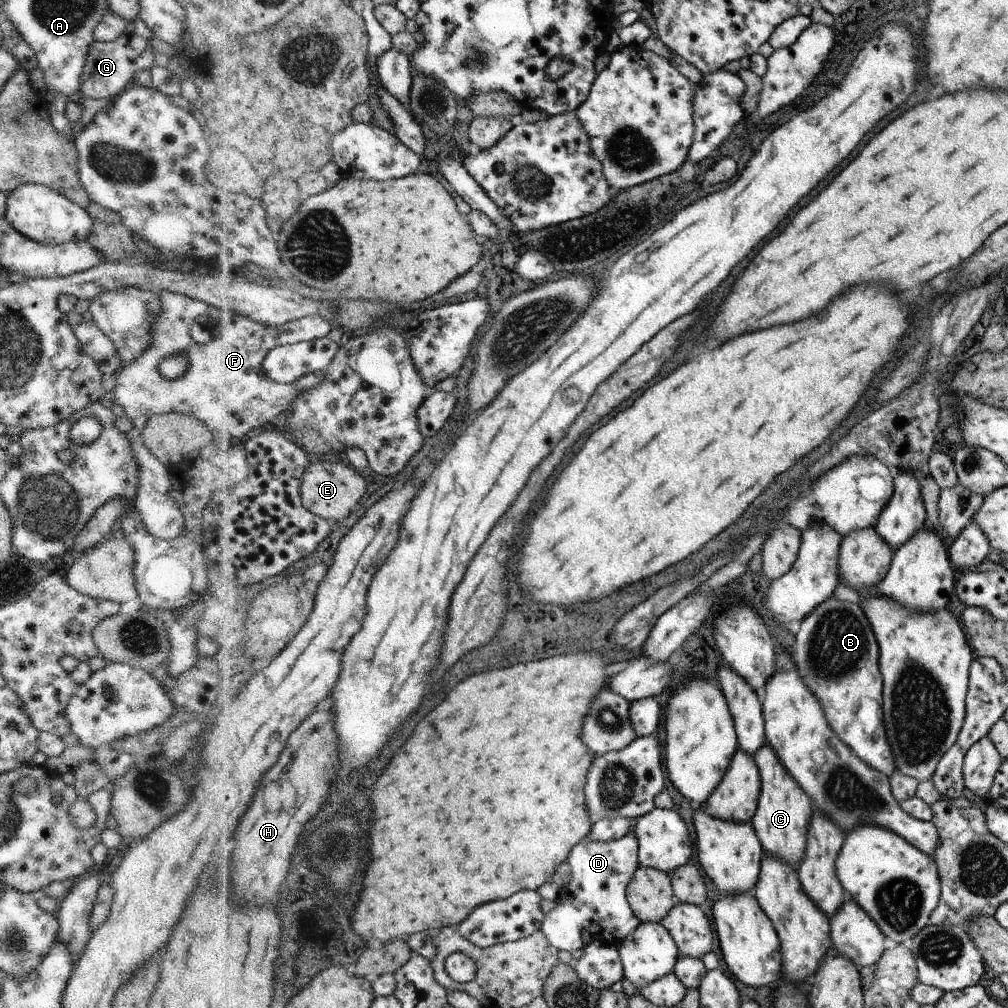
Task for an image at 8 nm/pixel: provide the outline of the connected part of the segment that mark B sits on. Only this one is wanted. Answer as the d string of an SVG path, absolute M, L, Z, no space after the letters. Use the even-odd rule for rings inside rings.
M836 597L816 606L794 629L796 649L794 664L804 676L804 682L816 694L833 731L868 766L890 776L897 771L895 754L887 738L886 723L882 720L882 677L879 670L879 642L867 614L854 602L840 601Z

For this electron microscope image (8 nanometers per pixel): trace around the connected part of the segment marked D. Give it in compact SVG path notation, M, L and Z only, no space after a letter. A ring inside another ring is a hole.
M629 831L622 838L612 840L612 842L594 842L586 838L571 850L571 854L566 860L570 865L571 880L560 893L556 906L544 917L541 929L551 941L552 946L555 946L558 951L576 952L576 950L585 946L584 940L582 940L584 930L589 930L594 940L619 944L624 938L628 937L628 934L639 928L642 922L633 914L628 900L626 900L628 882L632 880L634 872L640 866L638 850L639 839L636 838L634 832Z

